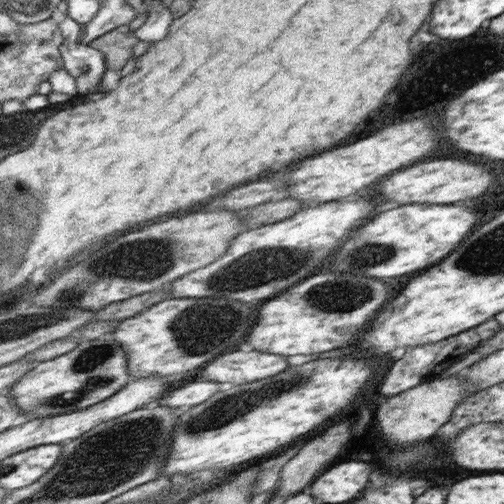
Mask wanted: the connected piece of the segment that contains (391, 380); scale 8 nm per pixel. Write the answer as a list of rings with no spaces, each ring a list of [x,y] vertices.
[[[491,318],[476,327],[460,332],[458,335],[449,336],[447,339],[407,347],[401,358],[395,362],[390,361],[389,372],[385,372],[385,378],[378,386],[380,394],[388,398],[435,379],[445,368],[449,368],[453,362],[457,362],[460,357],[471,352],[471,348],[475,348],[483,340],[491,338],[491,336],[495,335],[495,332],[499,332],[502,328],[501,324]]]

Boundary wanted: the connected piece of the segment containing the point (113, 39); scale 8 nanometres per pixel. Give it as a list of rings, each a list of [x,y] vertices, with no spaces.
[[[125,24],[109,32],[106,36],[103,35],[100,37],[105,38],[105,42],[109,46],[107,48],[109,52],[105,52],[107,71],[121,70],[127,64],[127,60],[133,56],[133,48],[139,42],[139,38],[135,36],[133,31],[131,32],[129,24]]]

